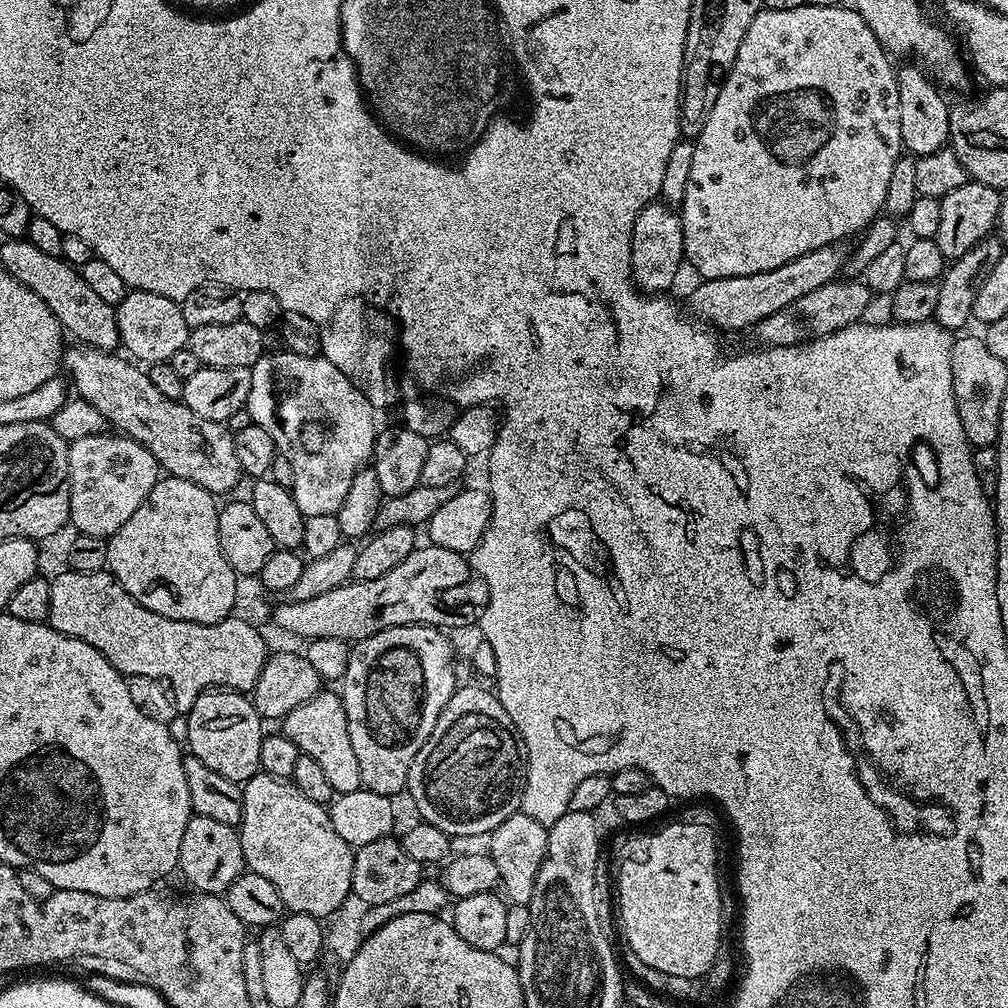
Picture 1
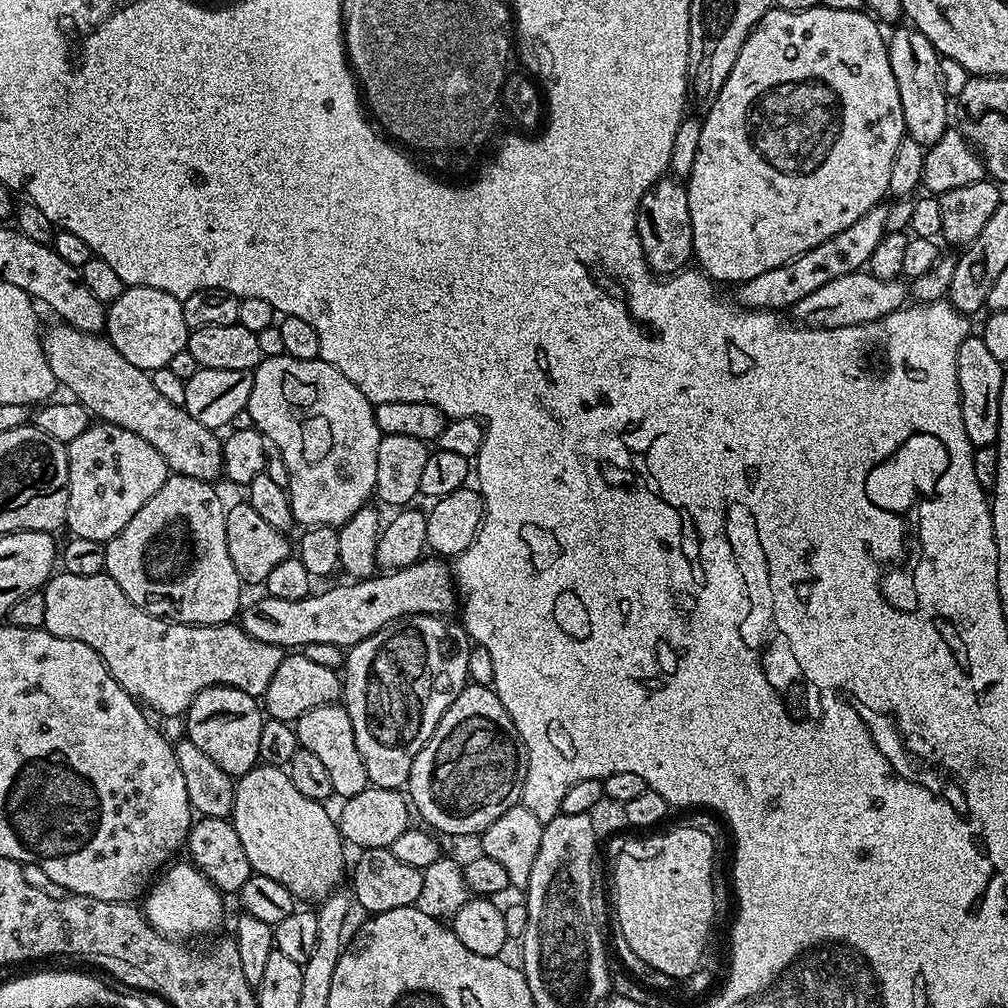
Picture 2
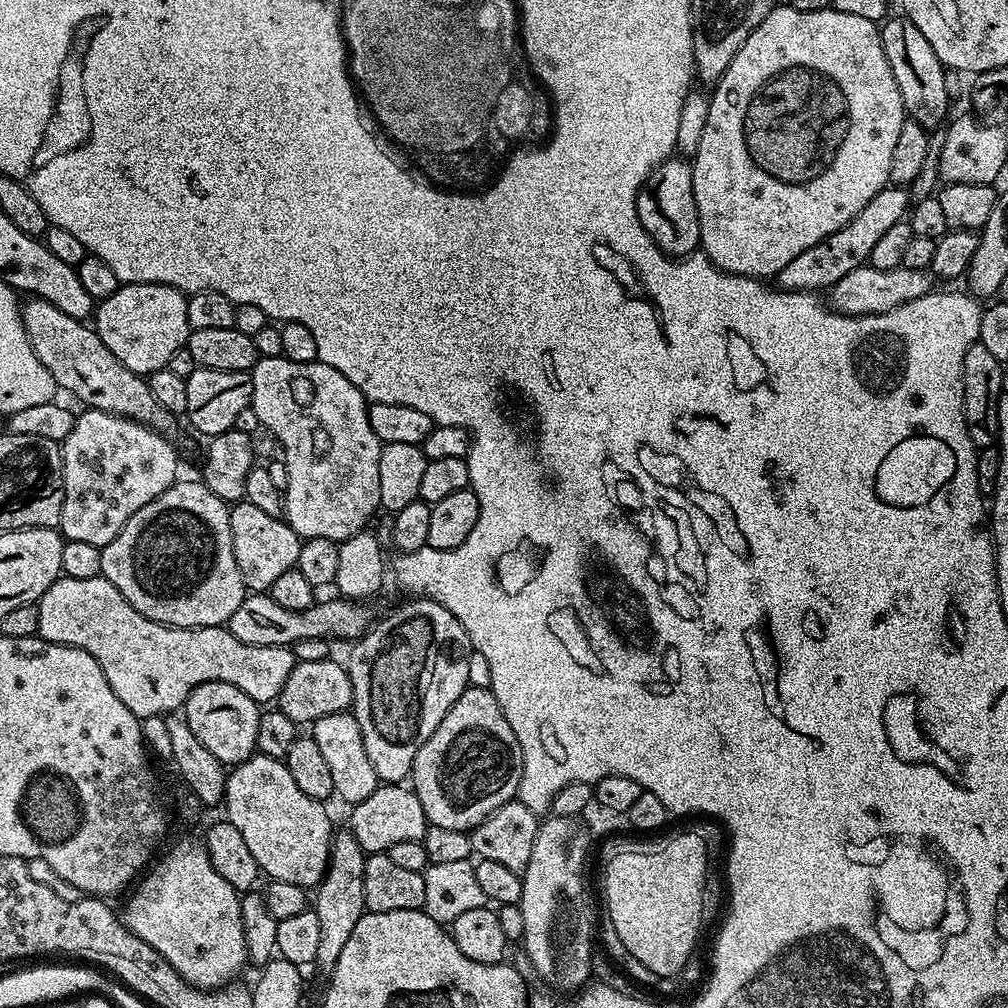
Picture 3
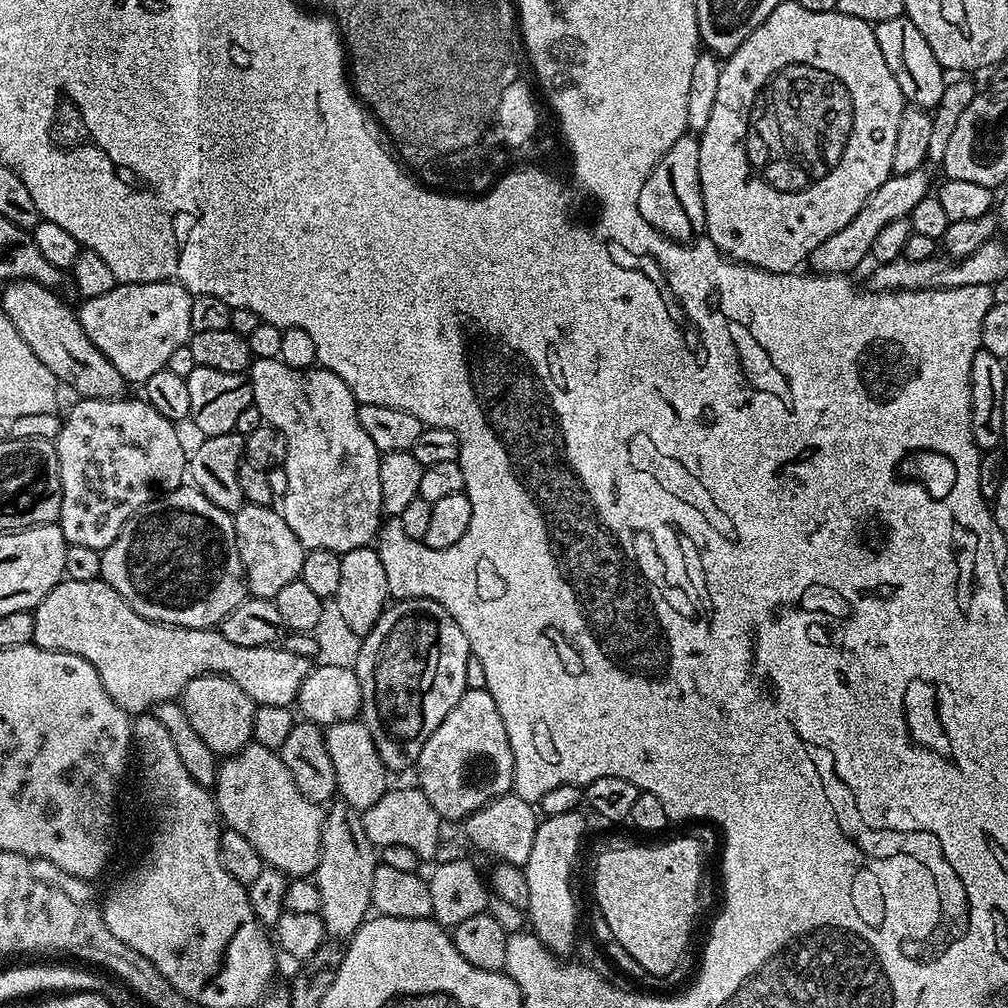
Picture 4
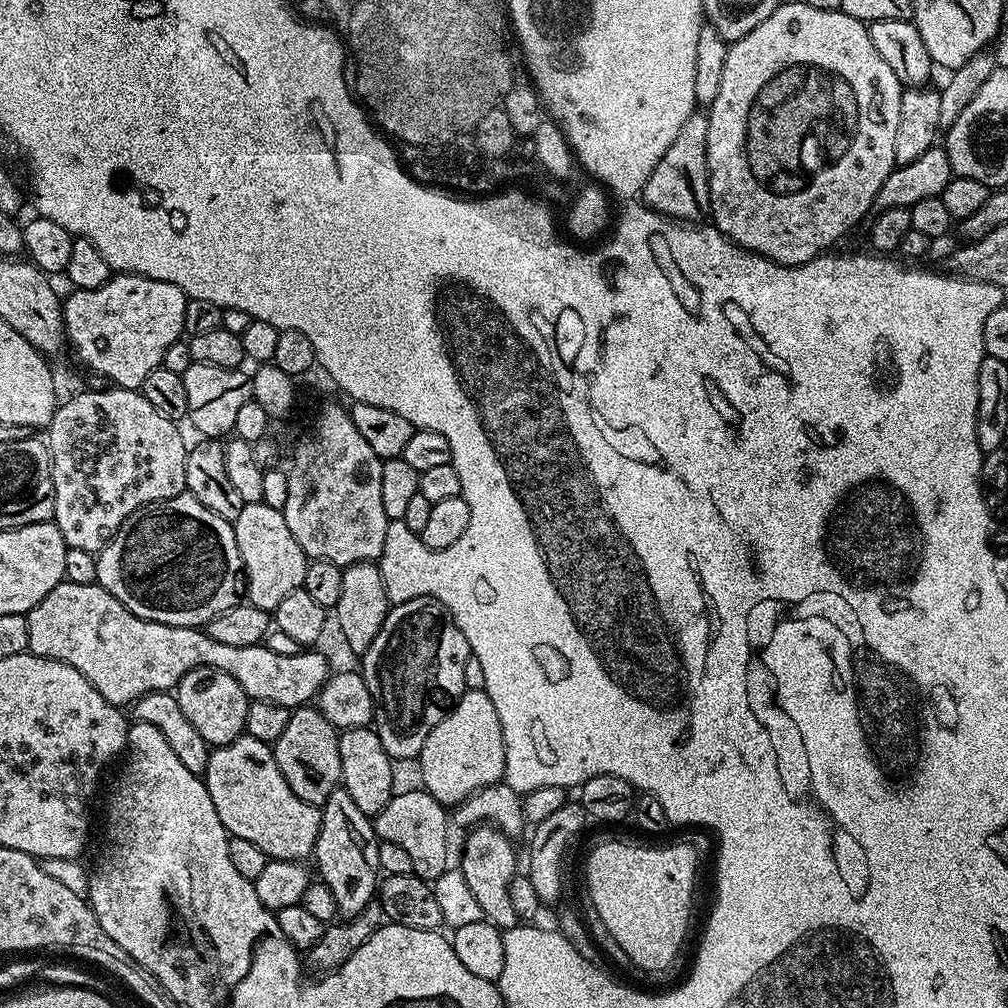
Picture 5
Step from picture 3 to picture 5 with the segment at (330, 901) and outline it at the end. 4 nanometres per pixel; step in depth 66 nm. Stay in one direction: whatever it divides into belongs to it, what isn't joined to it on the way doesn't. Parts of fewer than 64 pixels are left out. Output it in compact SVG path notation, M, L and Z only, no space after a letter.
M343 786L336 788L320 808L320 829L314 861L320 871L319 879L330 886L330 894L334 894L336 910L341 917L357 916L367 904L373 903L382 876L378 862L379 849L380 840L373 821L362 810L358 810L354 798L350 798Z

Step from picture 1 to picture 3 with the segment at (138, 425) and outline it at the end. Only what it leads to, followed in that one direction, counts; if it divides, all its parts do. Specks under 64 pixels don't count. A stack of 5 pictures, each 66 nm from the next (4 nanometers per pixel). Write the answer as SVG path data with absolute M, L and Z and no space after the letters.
M28 298L23 301L20 317L26 330L26 338L38 354L38 362L50 370L57 389L73 392L88 408L97 408L115 416L125 416L146 424L158 432L171 433L173 413L165 410L150 394L150 386L145 377L134 370L126 370L114 354L98 338L95 327L85 321L70 318L70 314L62 314L58 306L50 306L50 302L39 298Z

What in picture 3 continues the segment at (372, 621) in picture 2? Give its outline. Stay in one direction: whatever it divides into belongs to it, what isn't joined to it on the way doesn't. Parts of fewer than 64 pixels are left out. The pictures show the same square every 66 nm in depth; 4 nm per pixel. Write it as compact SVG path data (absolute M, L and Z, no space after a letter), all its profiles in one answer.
M248 594L245 595L242 606L238 606L234 614L230 614L226 627L230 634L234 634L234 638L238 638L238 642L246 642L250 646L282 648L306 638L328 640L333 638L332 636L337 636L340 640L348 640L347 642L359 640L370 624L370 620L364 617L365 605L347 598L335 599L321 599L306 610L295 612L278 606L278 602L274 602L271 594Z

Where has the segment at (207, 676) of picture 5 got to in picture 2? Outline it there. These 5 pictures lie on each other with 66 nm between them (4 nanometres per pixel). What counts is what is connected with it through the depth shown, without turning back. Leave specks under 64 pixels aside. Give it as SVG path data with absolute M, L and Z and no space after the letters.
M203 688L186 713L186 739L194 742L194 746L198 746L198 750L206 753L217 766L222 766L226 774L239 778L257 767L260 760L258 738L262 734L265 719L257 697L237 688Z

